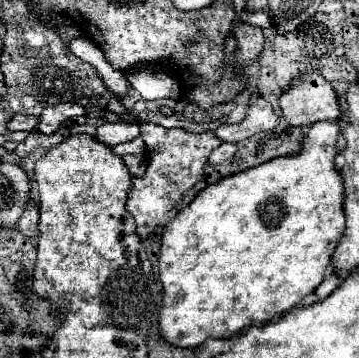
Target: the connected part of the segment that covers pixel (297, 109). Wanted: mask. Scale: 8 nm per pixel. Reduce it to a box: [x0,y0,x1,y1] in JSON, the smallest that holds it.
[279,73,339,125]

